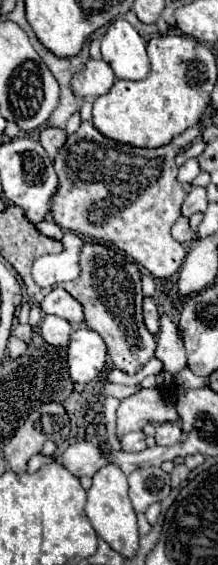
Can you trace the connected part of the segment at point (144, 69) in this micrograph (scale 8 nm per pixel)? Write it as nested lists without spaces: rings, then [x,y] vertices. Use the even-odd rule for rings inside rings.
[[[115,19],[101,39],[103,61],[111,65],[119,79],[139,81],[149,75],[145,41],[125,19]]]

